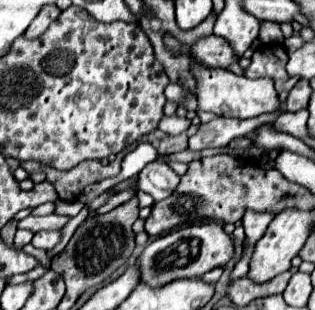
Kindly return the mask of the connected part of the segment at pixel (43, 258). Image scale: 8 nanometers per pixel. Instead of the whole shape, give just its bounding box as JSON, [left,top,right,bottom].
[22,243,51,268]

